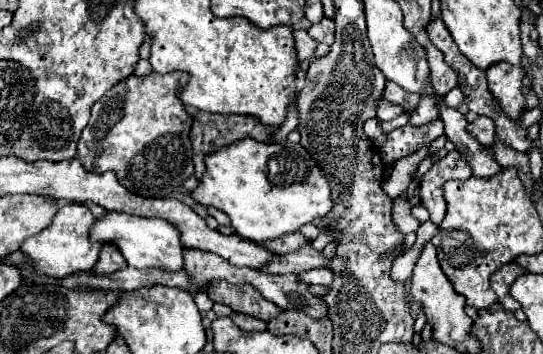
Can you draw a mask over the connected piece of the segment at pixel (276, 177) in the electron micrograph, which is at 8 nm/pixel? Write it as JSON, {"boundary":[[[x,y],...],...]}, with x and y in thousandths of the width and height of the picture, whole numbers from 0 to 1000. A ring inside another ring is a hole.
{"boundary":[[[446,393],[442,404],[427,404],[420,415],[409,415],[405,427],[394,427],[379,438],[376,449],[379,483],[368,506],[365,528],[350,545],[361,573],[372,585],[398,585],[409,602],[420,607],[427,647],[460,681],[483,686],[490,675],[508,675],[527,658],[549,653],[560,630],[575,630],[582,613],[597,613],[611,590],[608,568],[608,528],[604,511],[589,494],[586,472],[567,472],[571,438],[552,404],[479,404],[468,393]]]}

